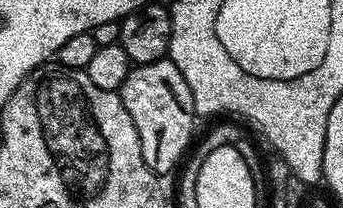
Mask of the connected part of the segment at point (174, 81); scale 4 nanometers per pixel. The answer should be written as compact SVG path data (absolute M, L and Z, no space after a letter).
M168 58L151 64L139 64L131 67L128 78L124 78L120 95L124 110L132 114L132 126L136 126L136 134L140 134L144 162L148 162L150 169L159 174L170 172L174 167L177 169L195 139L196 113L192 90L188 82L184 82L184 74L180 74L178 67Z

